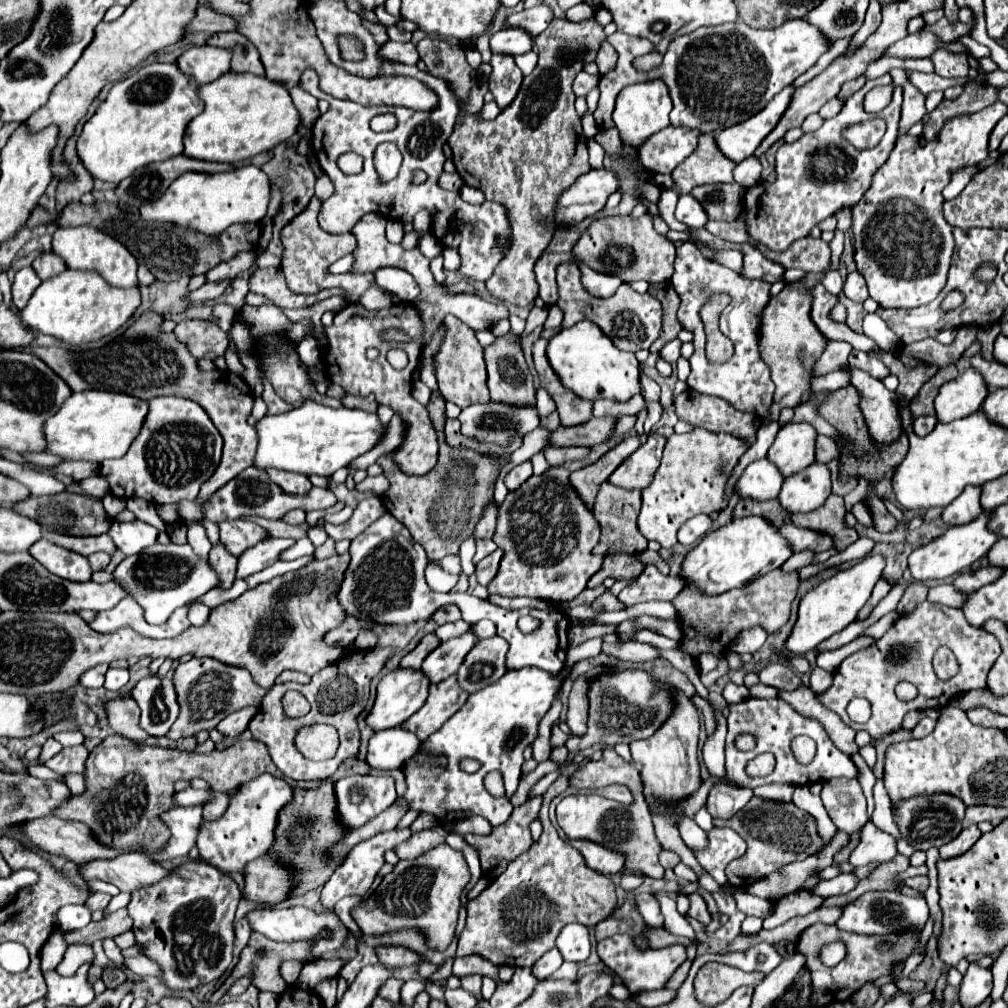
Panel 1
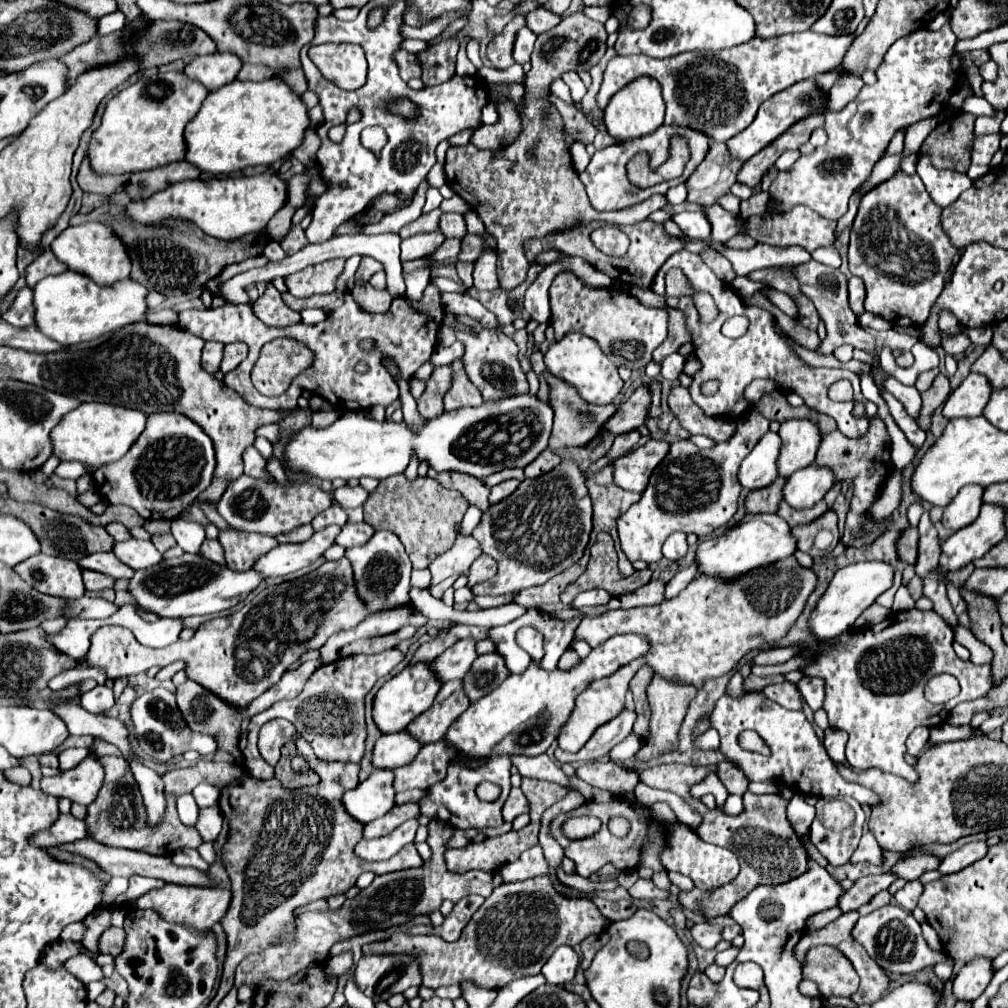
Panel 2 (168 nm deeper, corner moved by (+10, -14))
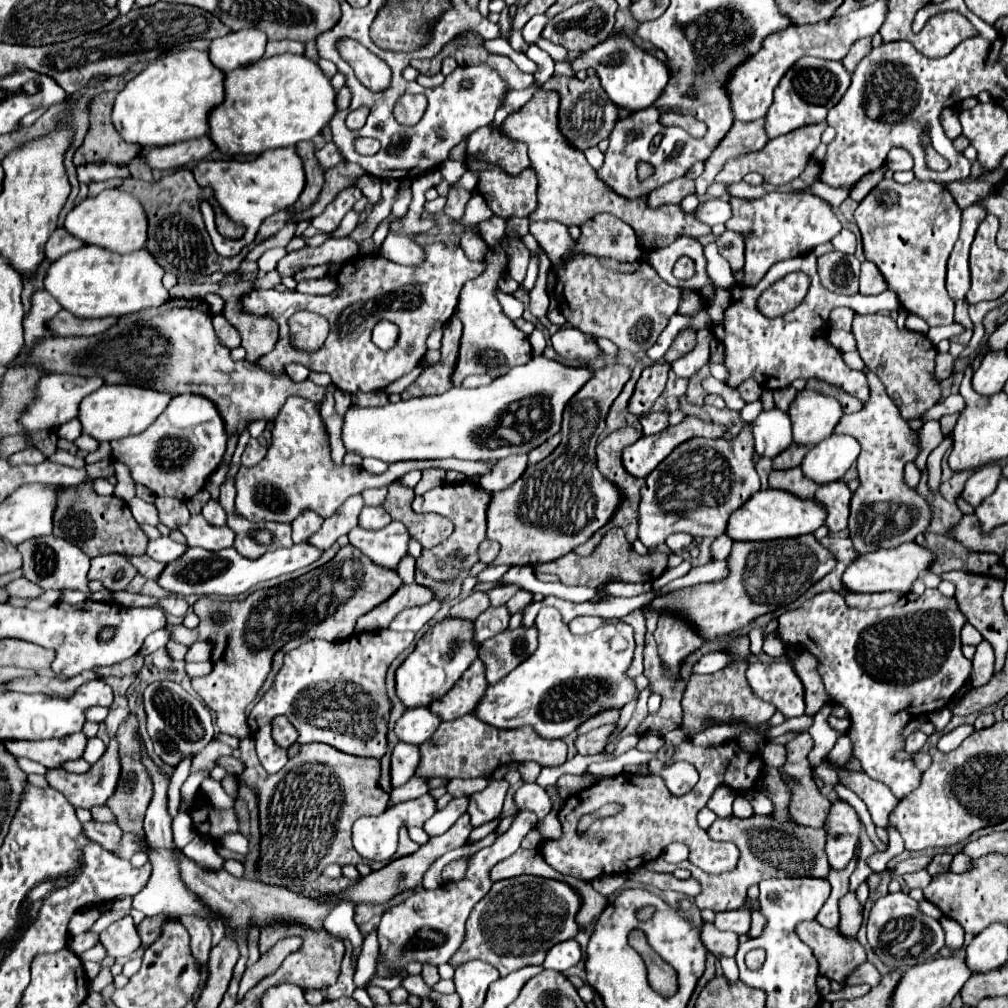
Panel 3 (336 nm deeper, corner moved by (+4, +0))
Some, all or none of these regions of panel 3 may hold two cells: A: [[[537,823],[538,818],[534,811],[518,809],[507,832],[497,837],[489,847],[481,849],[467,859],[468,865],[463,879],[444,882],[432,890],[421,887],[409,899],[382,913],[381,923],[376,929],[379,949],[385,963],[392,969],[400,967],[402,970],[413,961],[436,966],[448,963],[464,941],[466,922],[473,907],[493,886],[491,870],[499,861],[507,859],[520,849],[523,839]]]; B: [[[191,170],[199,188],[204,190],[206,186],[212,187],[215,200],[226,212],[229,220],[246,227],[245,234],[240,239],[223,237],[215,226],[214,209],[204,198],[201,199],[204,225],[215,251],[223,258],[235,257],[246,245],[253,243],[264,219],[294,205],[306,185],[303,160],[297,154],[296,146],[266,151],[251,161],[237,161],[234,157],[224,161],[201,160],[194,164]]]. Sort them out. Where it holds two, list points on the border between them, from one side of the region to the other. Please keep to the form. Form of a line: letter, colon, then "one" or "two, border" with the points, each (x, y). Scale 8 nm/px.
A: one
B: one

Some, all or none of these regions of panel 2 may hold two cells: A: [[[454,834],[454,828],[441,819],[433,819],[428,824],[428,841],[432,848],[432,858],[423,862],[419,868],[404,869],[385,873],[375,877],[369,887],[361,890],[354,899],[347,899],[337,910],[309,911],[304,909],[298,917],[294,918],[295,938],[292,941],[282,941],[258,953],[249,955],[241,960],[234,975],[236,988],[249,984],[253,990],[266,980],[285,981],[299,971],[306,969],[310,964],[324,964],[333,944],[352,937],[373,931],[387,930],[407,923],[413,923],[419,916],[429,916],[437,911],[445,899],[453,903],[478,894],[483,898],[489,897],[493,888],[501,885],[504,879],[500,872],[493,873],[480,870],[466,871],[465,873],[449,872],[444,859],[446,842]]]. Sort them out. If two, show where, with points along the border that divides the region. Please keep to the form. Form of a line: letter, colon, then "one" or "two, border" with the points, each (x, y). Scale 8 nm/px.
A: one

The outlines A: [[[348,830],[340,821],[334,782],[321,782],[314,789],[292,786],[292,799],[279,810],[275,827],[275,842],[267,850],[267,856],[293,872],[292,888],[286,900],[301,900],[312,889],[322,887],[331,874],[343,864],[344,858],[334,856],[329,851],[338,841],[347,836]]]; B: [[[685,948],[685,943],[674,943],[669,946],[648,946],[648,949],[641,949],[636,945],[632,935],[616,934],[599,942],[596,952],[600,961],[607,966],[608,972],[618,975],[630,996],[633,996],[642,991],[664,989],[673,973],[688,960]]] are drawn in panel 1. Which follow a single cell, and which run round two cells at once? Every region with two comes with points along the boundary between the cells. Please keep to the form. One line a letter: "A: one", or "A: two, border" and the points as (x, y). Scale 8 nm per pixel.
A: one
B: one

